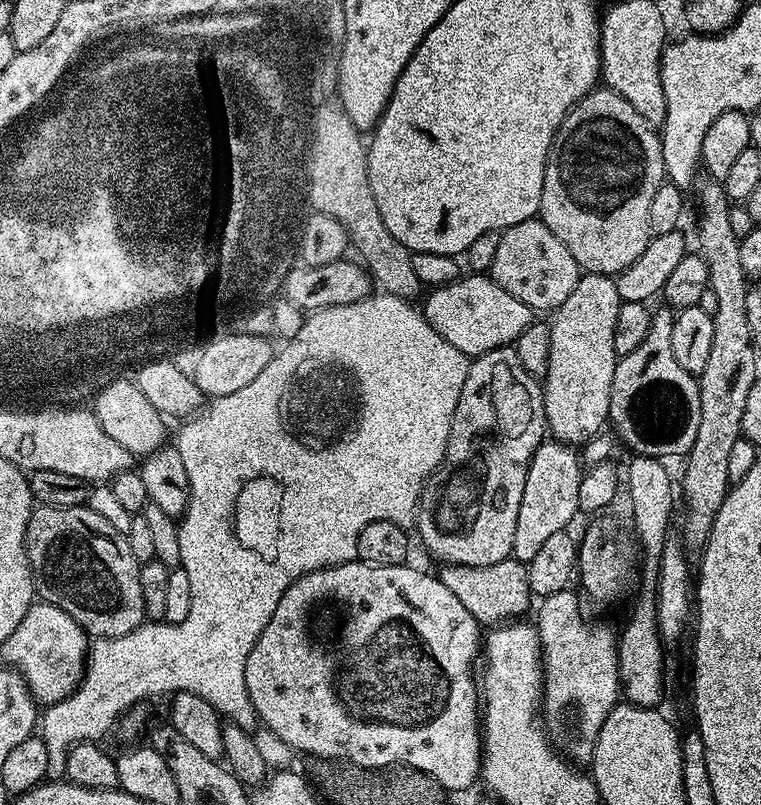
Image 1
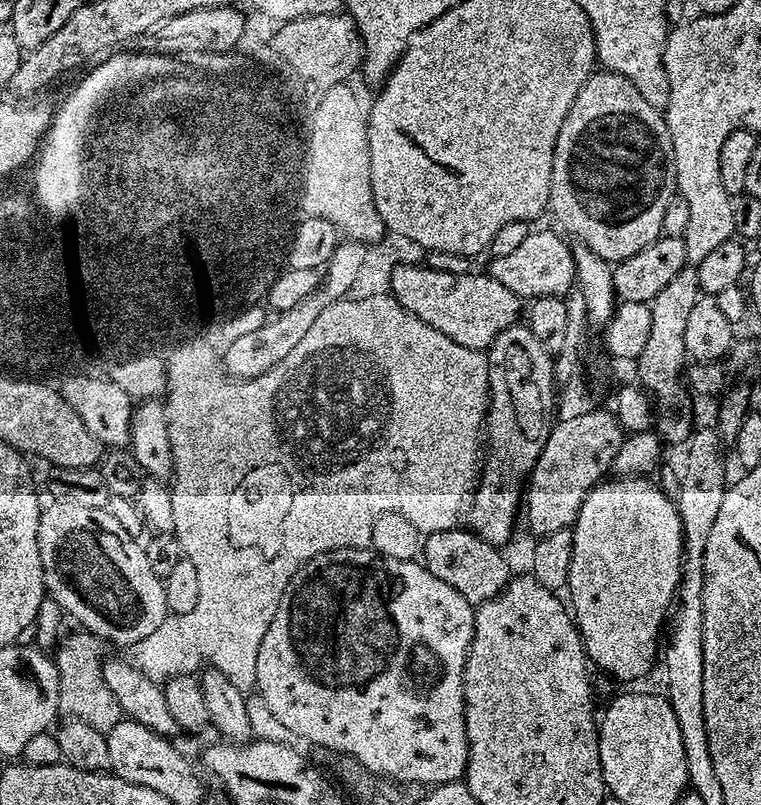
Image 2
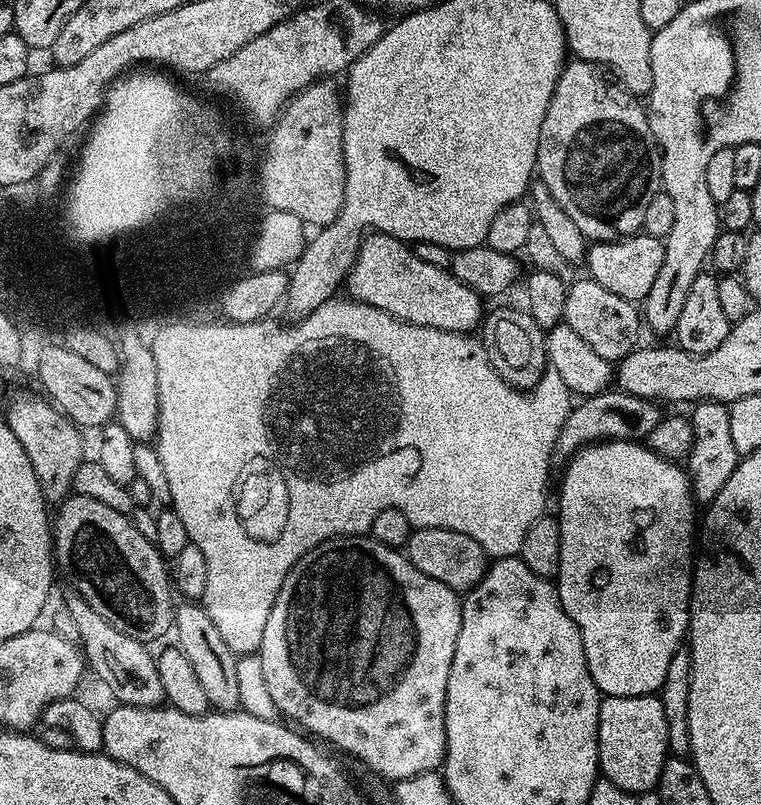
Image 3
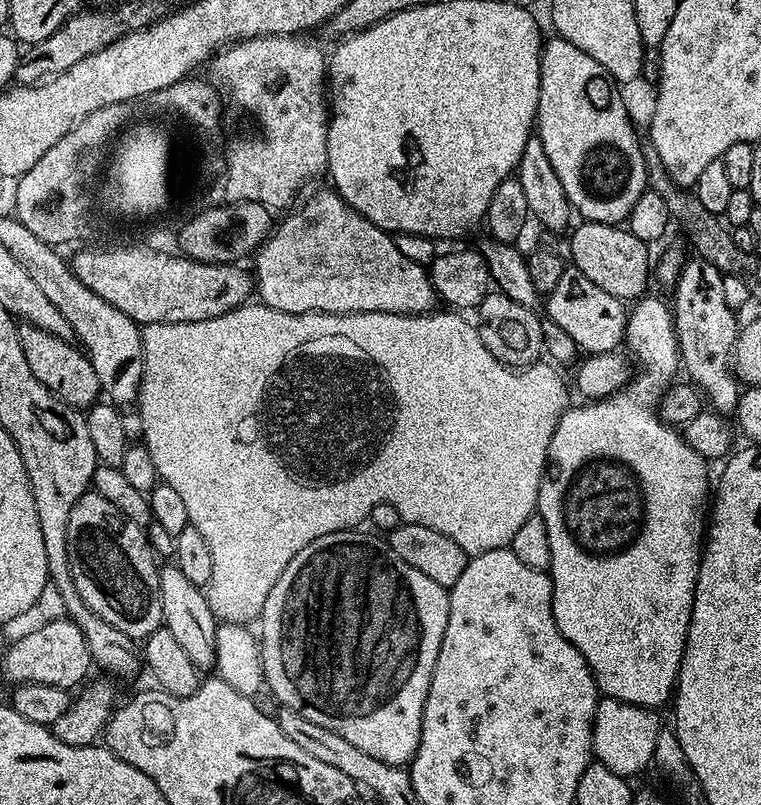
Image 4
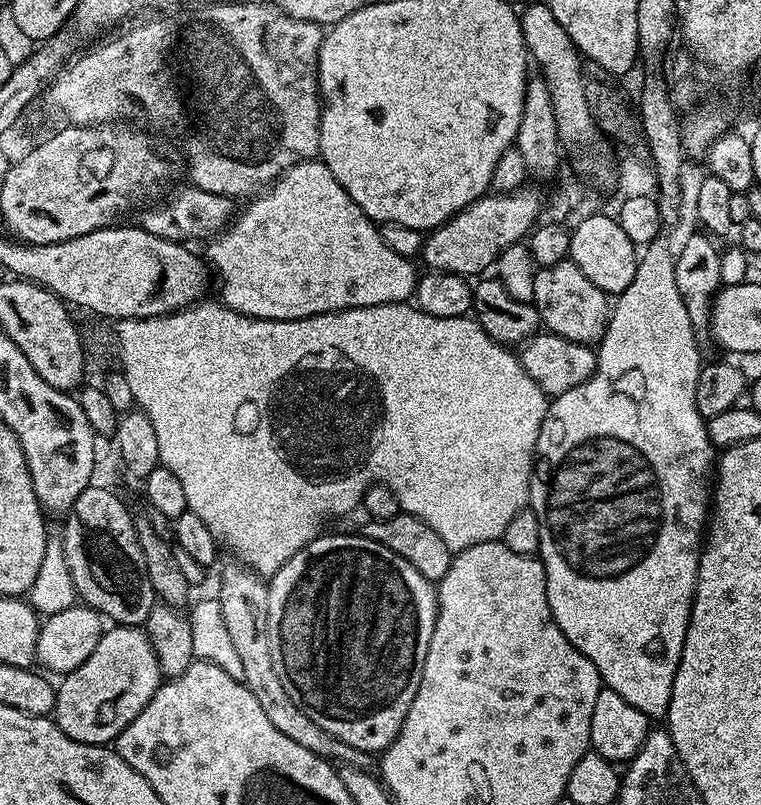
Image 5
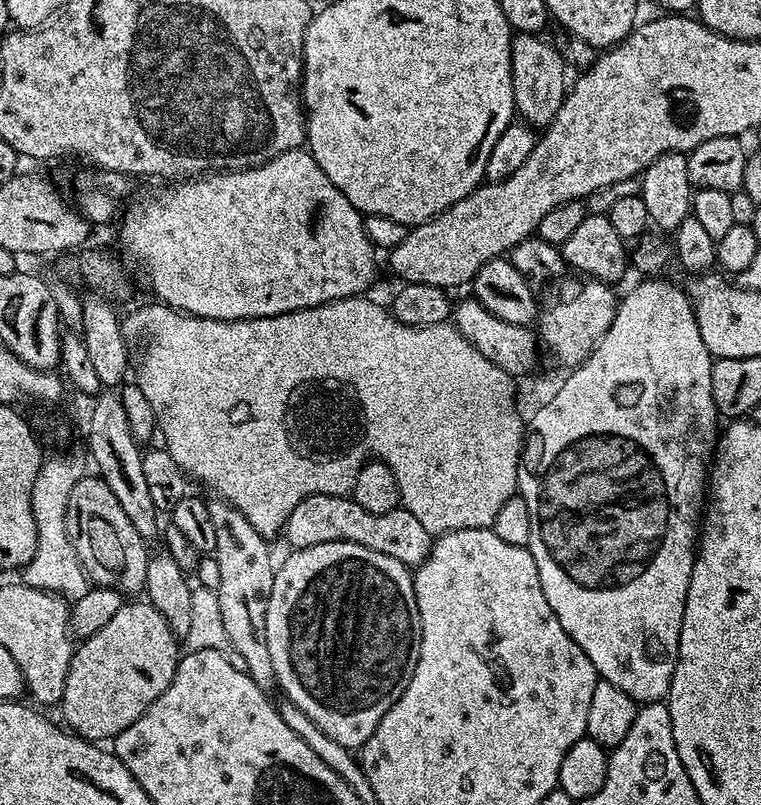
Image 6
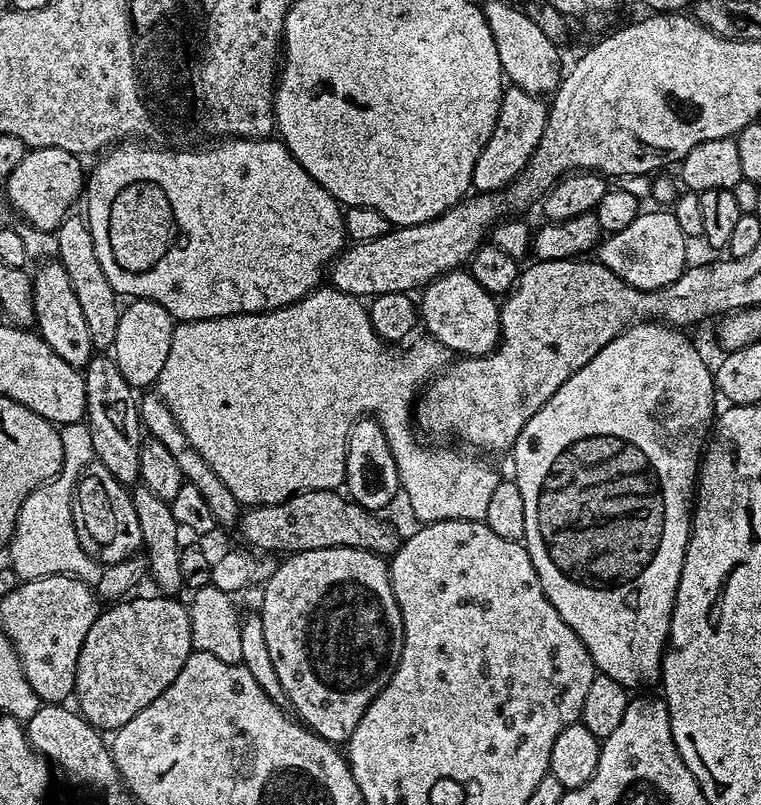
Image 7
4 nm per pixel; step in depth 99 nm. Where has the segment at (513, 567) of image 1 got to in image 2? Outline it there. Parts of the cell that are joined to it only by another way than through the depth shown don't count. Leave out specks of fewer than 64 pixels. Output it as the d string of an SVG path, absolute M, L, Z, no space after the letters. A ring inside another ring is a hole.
M470 530L456 531L427 533L422 540L422 563L438 582L446 582L446 586L462 594L468 604L478 606L504 588L510 578L508 564L500 557L501 549L497 545L487 544Z

